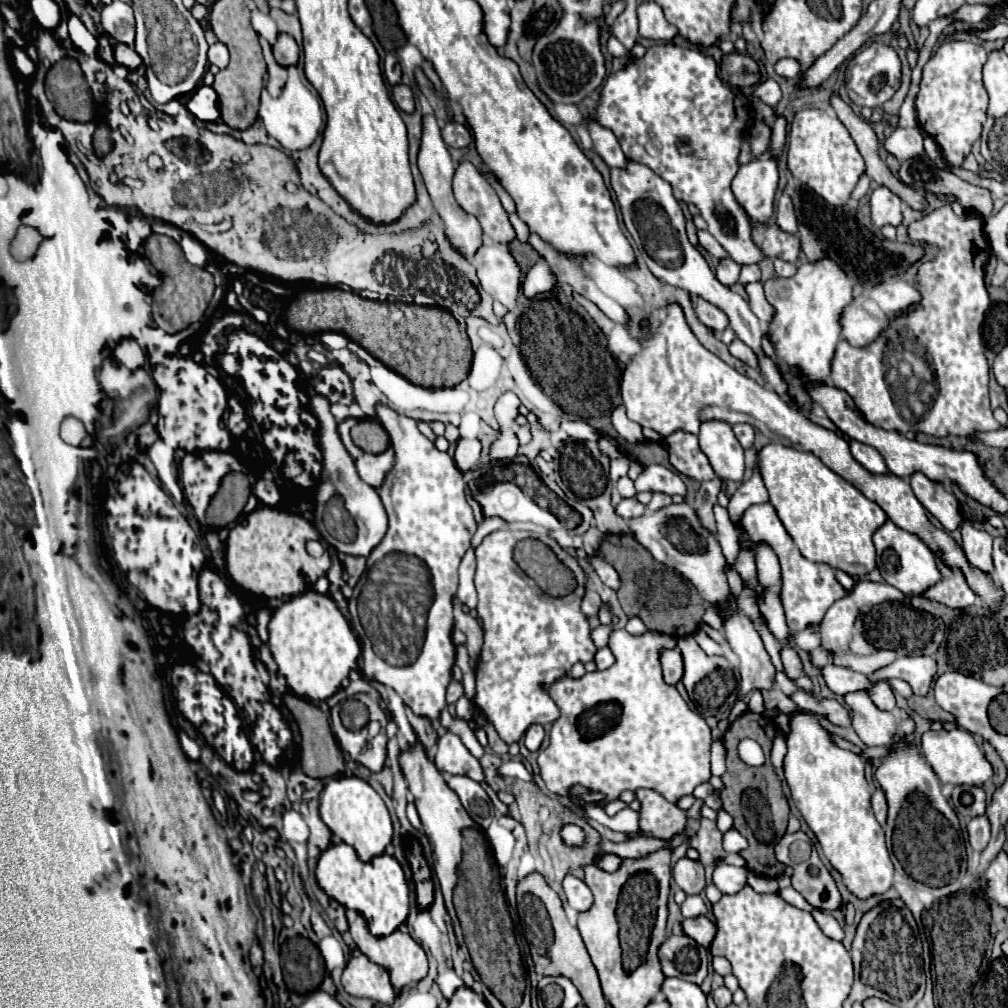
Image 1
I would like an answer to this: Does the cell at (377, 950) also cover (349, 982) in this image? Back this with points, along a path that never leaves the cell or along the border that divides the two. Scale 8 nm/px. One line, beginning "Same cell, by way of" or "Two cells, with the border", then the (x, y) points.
Two cells, with the border (357, 950), (364, 954), (364, 956), (367, 956), (374, 964), (378, 964), (378, 966), (382, 966), (382, 968), (388, 971), (390, 982), (397, 995)

